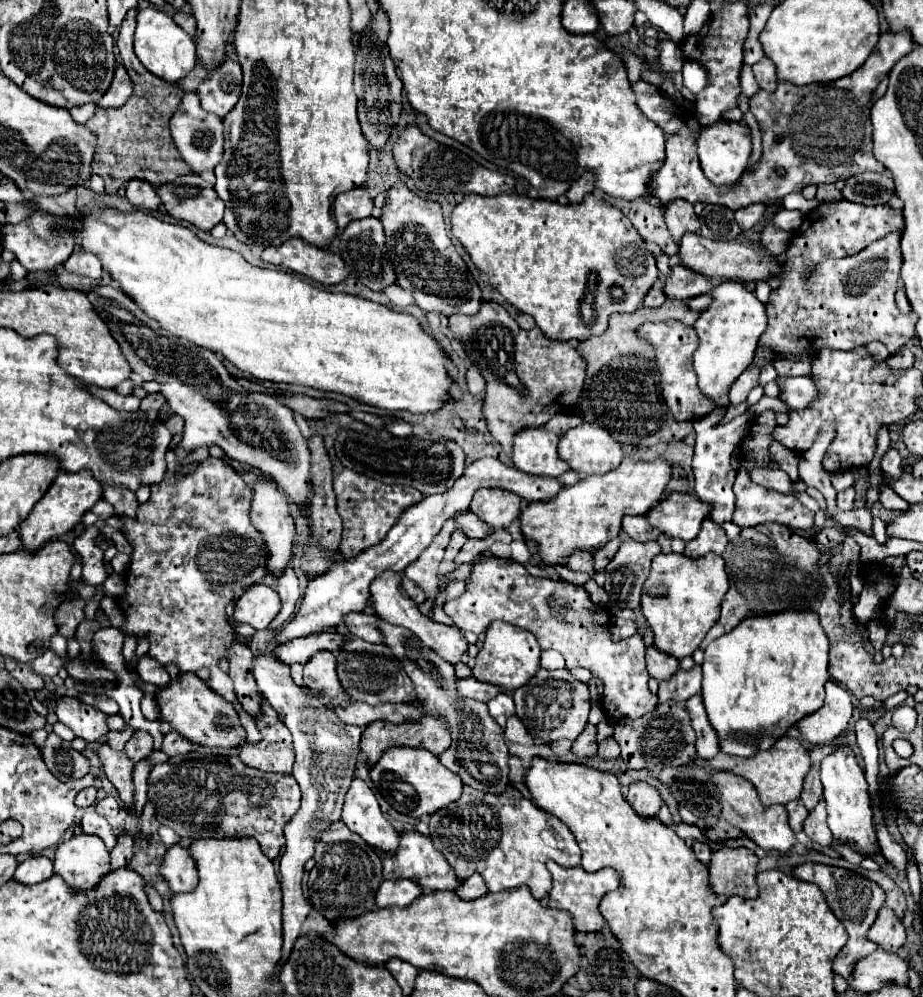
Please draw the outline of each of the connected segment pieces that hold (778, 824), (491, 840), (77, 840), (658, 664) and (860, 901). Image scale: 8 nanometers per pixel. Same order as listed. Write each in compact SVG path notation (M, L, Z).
M718 771L714 773L714 783L718 783L720 789L720 803L722 803L722 817L730 821L734 827L738 827L750 841L754 841L764 851L778 851L782 855L788 855L796 843L794 831L788 825L788 811L784 805L774 807L762 807L758 793L750 781L744 781L742 777L730 773L730 771Z
M464 787L462 797L430 817L430 839L444 853L460 879L480 873L490 891L504 891L530 883L552 883L546 861L554 859L562 867L580 865L580 847L574 835L554 815L538 809L514 787L502 795L486 795Z
M74 835L58 845L54 873L74 889L96 889L110 873L110 851L96 835Z
M656 647L646 649L646 667L656 681L666 681L678 671L678 661L670 659L670 655L662 655Z
M804 863L804 865L800 865L800 867L794 869L794 877L798 877L800 881L806 881L806 883L814 883L822 891L822 895L824 895L828 907L832 909L832 913L846 927L850 939L848 939L846 947L834 959L834 973L840 975L840 977L844 977L846 981L850 981L854 965L860 959L868 957L870 953L874 953L878 949L876 943L868 941L866 933L872 927L872 923L874 923L880 907L884 905L884 891L874 881L870 881L866 877L860 877L858 873L852 873L852 871L846 871L846 869L834 869L834 867L826 867L826 865Z

